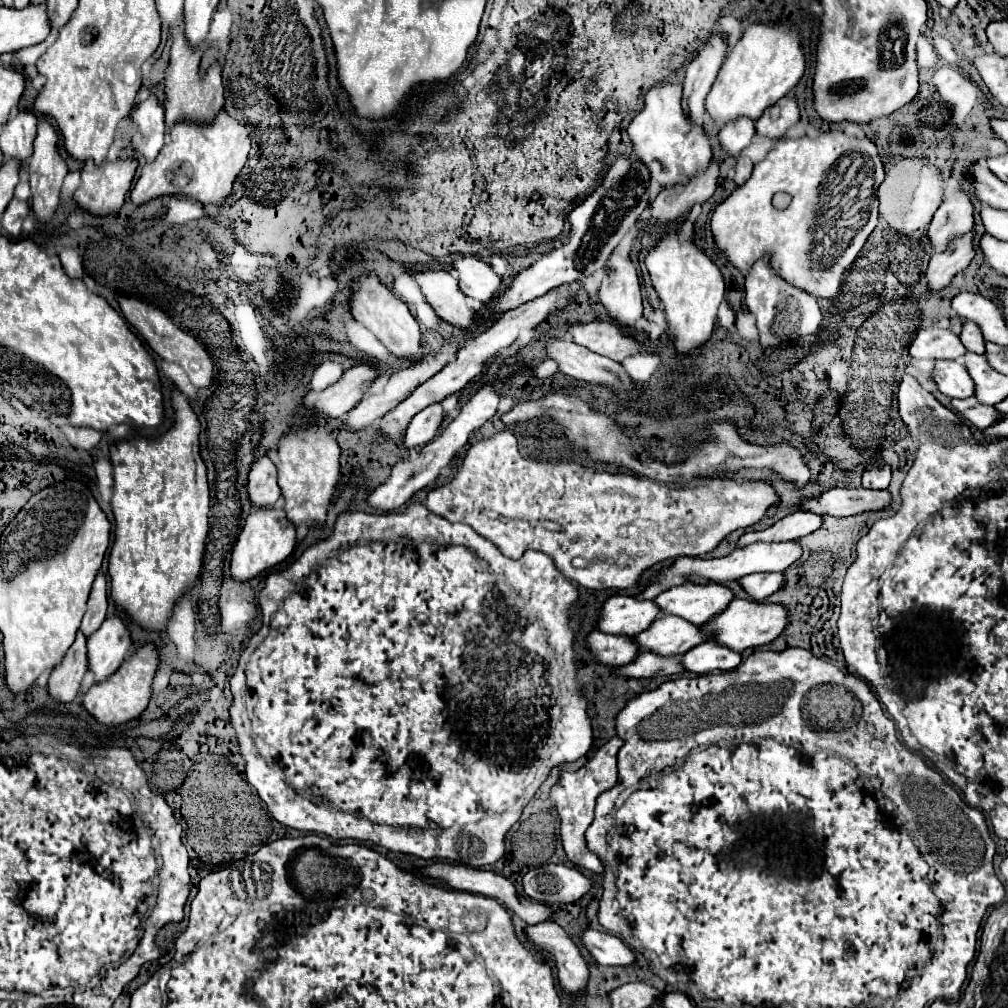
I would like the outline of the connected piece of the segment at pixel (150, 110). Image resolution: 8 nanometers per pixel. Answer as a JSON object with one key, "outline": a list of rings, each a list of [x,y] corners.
{"outline":[[[151,93],[149,99],[135,105],[131,117],[135,123],[133,149],[143,161],[151,163],[165,145],[165,107]]]}

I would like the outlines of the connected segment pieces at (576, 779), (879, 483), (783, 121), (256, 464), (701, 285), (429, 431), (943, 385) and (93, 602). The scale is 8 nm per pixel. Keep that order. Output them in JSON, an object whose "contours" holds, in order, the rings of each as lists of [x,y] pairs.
{"contours":[[[[617,737],[609,739],[603,747],[595,751],[593,759],[589,759],[585,767],[581,767],[575,773],[563,771],[559,783],[551,789],[551,799],[555,801],[559,817],[561,817],[561,841],[569,861],[577,867],[585,867],[595,873],[603,873],[605,867],[603,867],[603,861],[593,851],[589,851],[585,841],[585,831],[593,823],[593,809],[595,809],[595,801],[599,793],[609,791],[617,783],[617,751],[621,745],[623,745],[623,739],[617,739]]],[[[889,465],[871,467],[871,469],[865,469],[865,473],[863,473],[863,487],[867,487],[867,489],[887,489],[889,483],[891,483]]],[[[783,97],[775,107],[769,107],[755,123],[757,133],[779,139],[799,121],[799,103],[795,97]]],[[[261,455],[253,461],[249,471],[249,499],[255,507],[275,505],[281,497],[281,489],[277,485],[277,467],[267,457]]],[[[677,231],[663,233],[653,249],[645,257],[645,265],[651,273],[651,281],[667,313],[667,335],[673,339],[679,353],[687,353],[703,345],[715,327],[717,307],[725,295],[725,283],[719,267],[691,241],[681,241]]],[[[435,403],[431,407],[425,407],[423,411],[419,411],[405,433],[405,447],[421,447],[425,443],[429,443],[435,435],[437,429],[441,427],[445,419],[445,411],[441,407],[441,403]]],[[[935,361],[933,381],[937,383],[939,391],[947,397],[971,397],[975,393],[975,383],[967,373],[967,367],[957,361]]],[[[99,573],[95,583],[93,583],[93,589],[91,589],[91,595],[89,595],[89,601],[87,601],[87,611],[85,611],[83,623],[81,623],[81,631],[87,637],[91,633],[95,633],[101,627],[101,623],[105,621],[107,605],[109,605],[107,577],[105,577],[105,573]]]]}

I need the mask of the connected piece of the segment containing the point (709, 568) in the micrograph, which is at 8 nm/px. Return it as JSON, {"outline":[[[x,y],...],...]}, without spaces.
{"outline":[[[755,541],[745,547],[737,547],[733,553],[721,557],[721,559],[691,559],[691,557],[681,557],[677,559],[669,569],[665,569],[657,579],[653,579],[645,591],[639,595],[639,599],[655,599],[661,591],[681,585],[687,581],[689,575],[699,575],[715,583],[723,583],[729,579],[741,579],[751,573],[771,573],[771,571],[785,571],[789,565],[793,565],[799,557],[803,555],[803,549],[799,541],[783,541],[783,543],[765,543],[765,541]]]}

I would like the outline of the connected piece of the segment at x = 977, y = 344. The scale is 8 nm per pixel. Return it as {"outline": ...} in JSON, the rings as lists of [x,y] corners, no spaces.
{"outline":[[[967,323],[967,325],[963,325],[961,341],[963,341],[963,345],[965,345],[967,351],[979,353],[979,355],[985,353],[985,339],[983,339],[981,329],[979,329],[975,323]]]}

